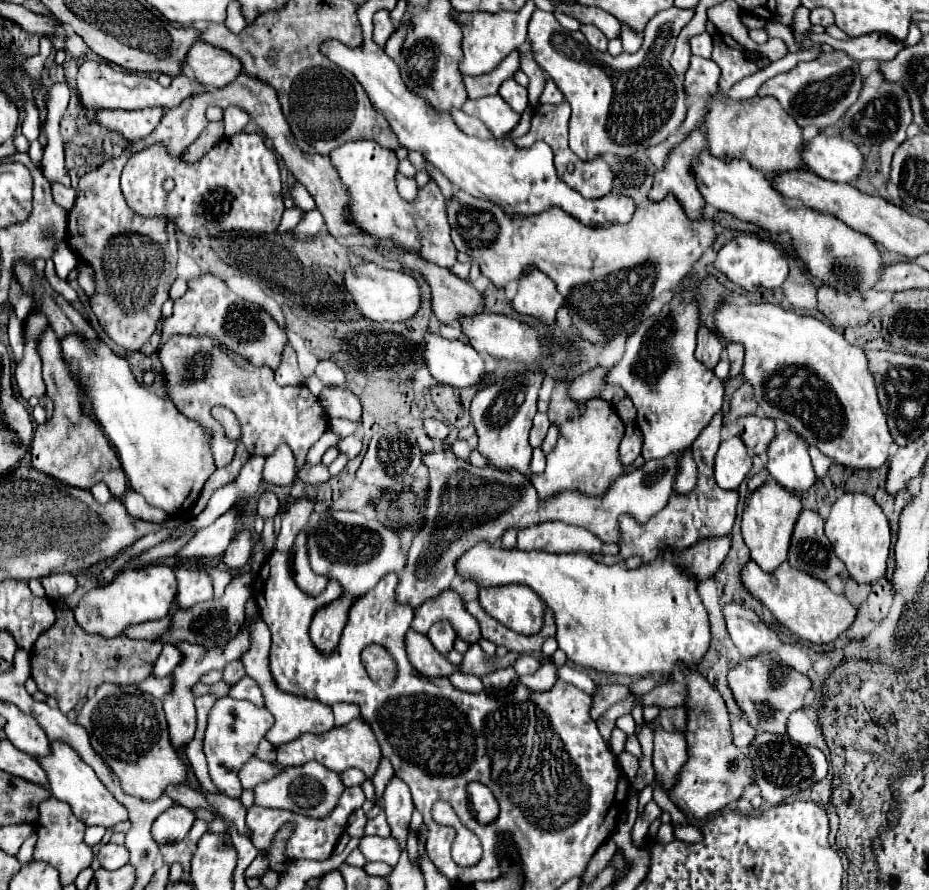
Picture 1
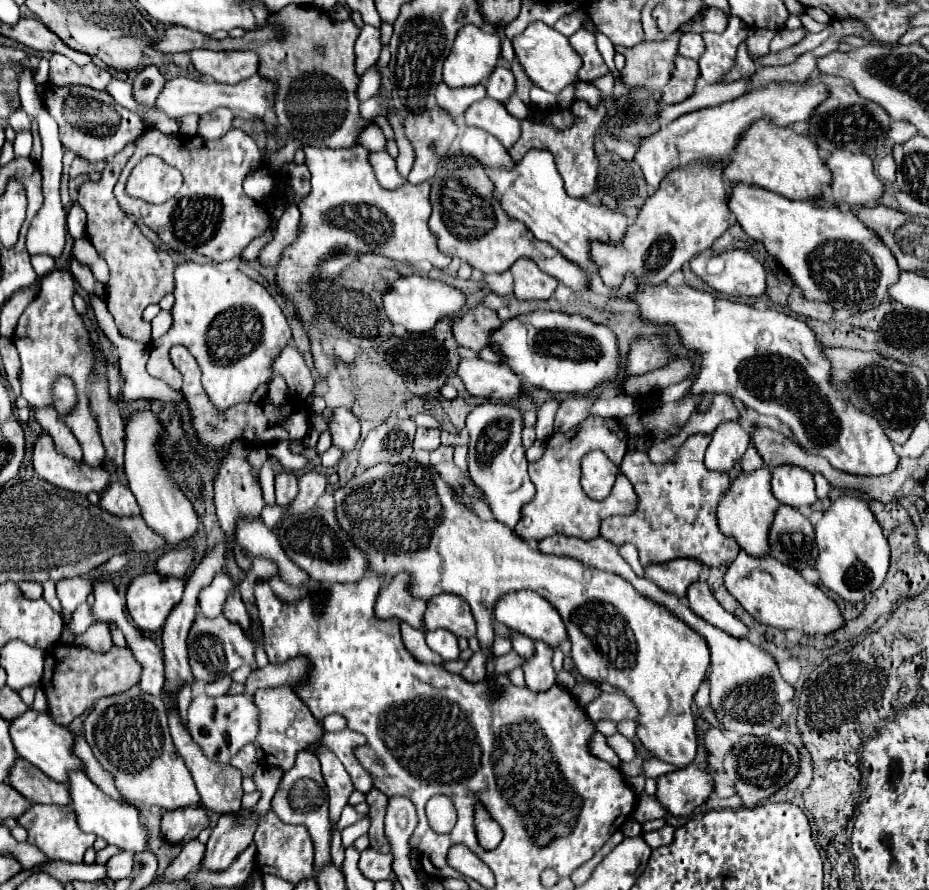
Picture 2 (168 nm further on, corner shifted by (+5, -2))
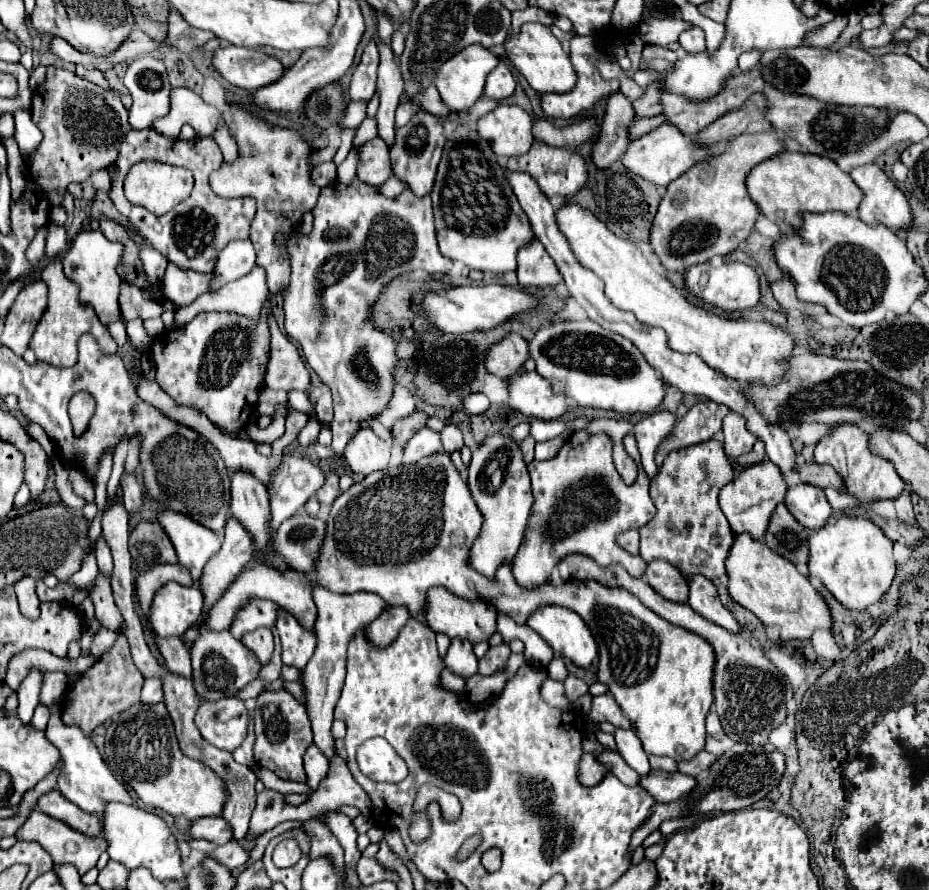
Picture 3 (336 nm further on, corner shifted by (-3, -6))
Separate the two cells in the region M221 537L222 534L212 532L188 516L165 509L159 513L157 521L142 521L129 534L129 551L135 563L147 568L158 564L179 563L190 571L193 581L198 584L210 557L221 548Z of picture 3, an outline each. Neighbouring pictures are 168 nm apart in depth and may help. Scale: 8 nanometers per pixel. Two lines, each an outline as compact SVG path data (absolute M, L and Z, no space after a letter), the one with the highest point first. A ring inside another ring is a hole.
M172 510L161 511L157 522L170 537L178 563L190 571L193 581L198 584L210 557L221 548L222 534L212 532L188 516Z
M142 521L129 534L133 561L147 568L158 564L177 564L176 549L157 521Z

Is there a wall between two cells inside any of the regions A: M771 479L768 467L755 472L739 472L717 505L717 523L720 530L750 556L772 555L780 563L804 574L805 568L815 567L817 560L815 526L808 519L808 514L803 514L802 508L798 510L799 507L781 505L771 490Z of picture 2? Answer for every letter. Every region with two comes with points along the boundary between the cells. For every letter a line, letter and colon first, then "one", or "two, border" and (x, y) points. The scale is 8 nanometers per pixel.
A: two, border (780, 504), (768, 529), (768, 546), (771, 554)

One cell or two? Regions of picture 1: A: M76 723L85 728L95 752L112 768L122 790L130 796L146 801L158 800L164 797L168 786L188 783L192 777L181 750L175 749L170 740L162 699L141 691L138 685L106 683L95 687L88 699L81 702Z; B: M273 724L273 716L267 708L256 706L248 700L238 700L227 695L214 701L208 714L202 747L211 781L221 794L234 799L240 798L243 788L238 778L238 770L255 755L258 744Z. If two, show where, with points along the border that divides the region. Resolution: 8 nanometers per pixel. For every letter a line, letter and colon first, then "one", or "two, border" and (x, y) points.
A: one
B: one

